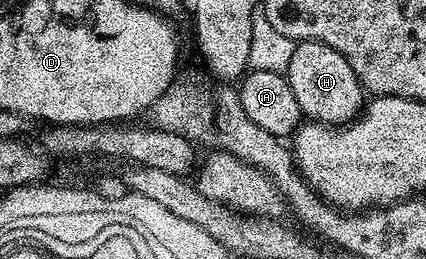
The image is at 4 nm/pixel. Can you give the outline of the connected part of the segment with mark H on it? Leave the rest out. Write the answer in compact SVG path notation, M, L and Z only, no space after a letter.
M301 41L296 46L287 71L290 91L298 99L301 114L309 122L321 125L342 125L359 114L366 104L366 91L354 75L350 63L334 47L321 41Z

